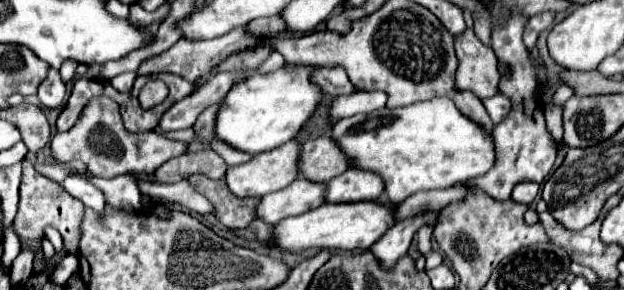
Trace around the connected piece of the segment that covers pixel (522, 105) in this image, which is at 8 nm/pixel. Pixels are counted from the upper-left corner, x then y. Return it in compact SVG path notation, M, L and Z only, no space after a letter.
M511 16L509 20L505 20L505 24L501 28L497 28L491 34L493 50L495 50L497 58L501 62L511 64L511 74L501 78L499 90L513 100L513 110L507 116L507 120L501 122L499 126L495 126L495 130L493 130L495 150L497 150L495 166L485 176L464 183L464 185L471 184L483 188L497 200L509 200L515 184L521 184L525 180L541 184L543 176L549 174L549 170L555 162L555 156L557 156L557 146L555 146L553 136L547 130L543 108L539 106L539 102L535 98L535 88L537 88L539 80L537 80L535 68L529 60L529 50L525 48L523 40L521 40L525 22L527 22L527 18L523 18L523 16Z

